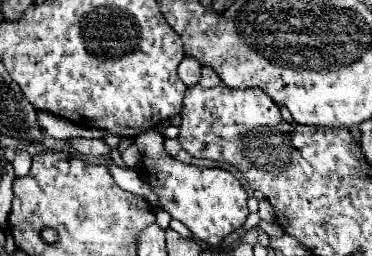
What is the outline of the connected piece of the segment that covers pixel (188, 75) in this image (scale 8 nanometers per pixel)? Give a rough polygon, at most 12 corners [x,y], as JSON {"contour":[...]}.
{"contour":[[184,57],[178,65],[180,79],[190,87],[200,79],[196,59]]}

